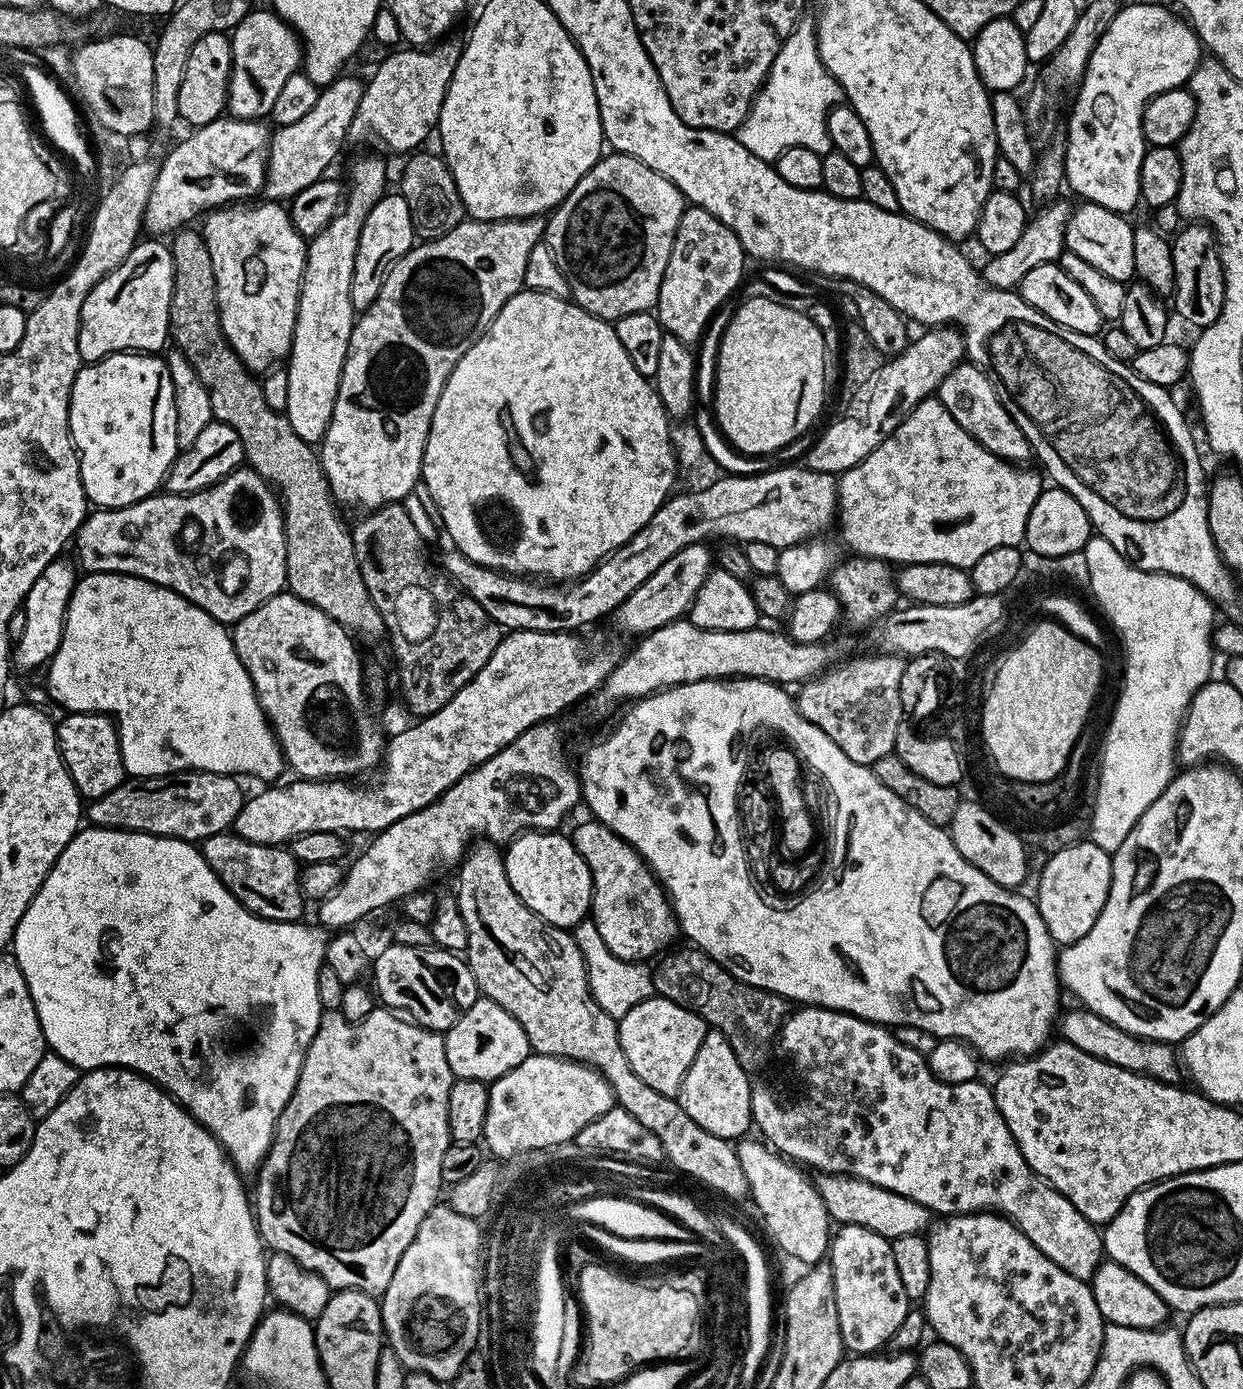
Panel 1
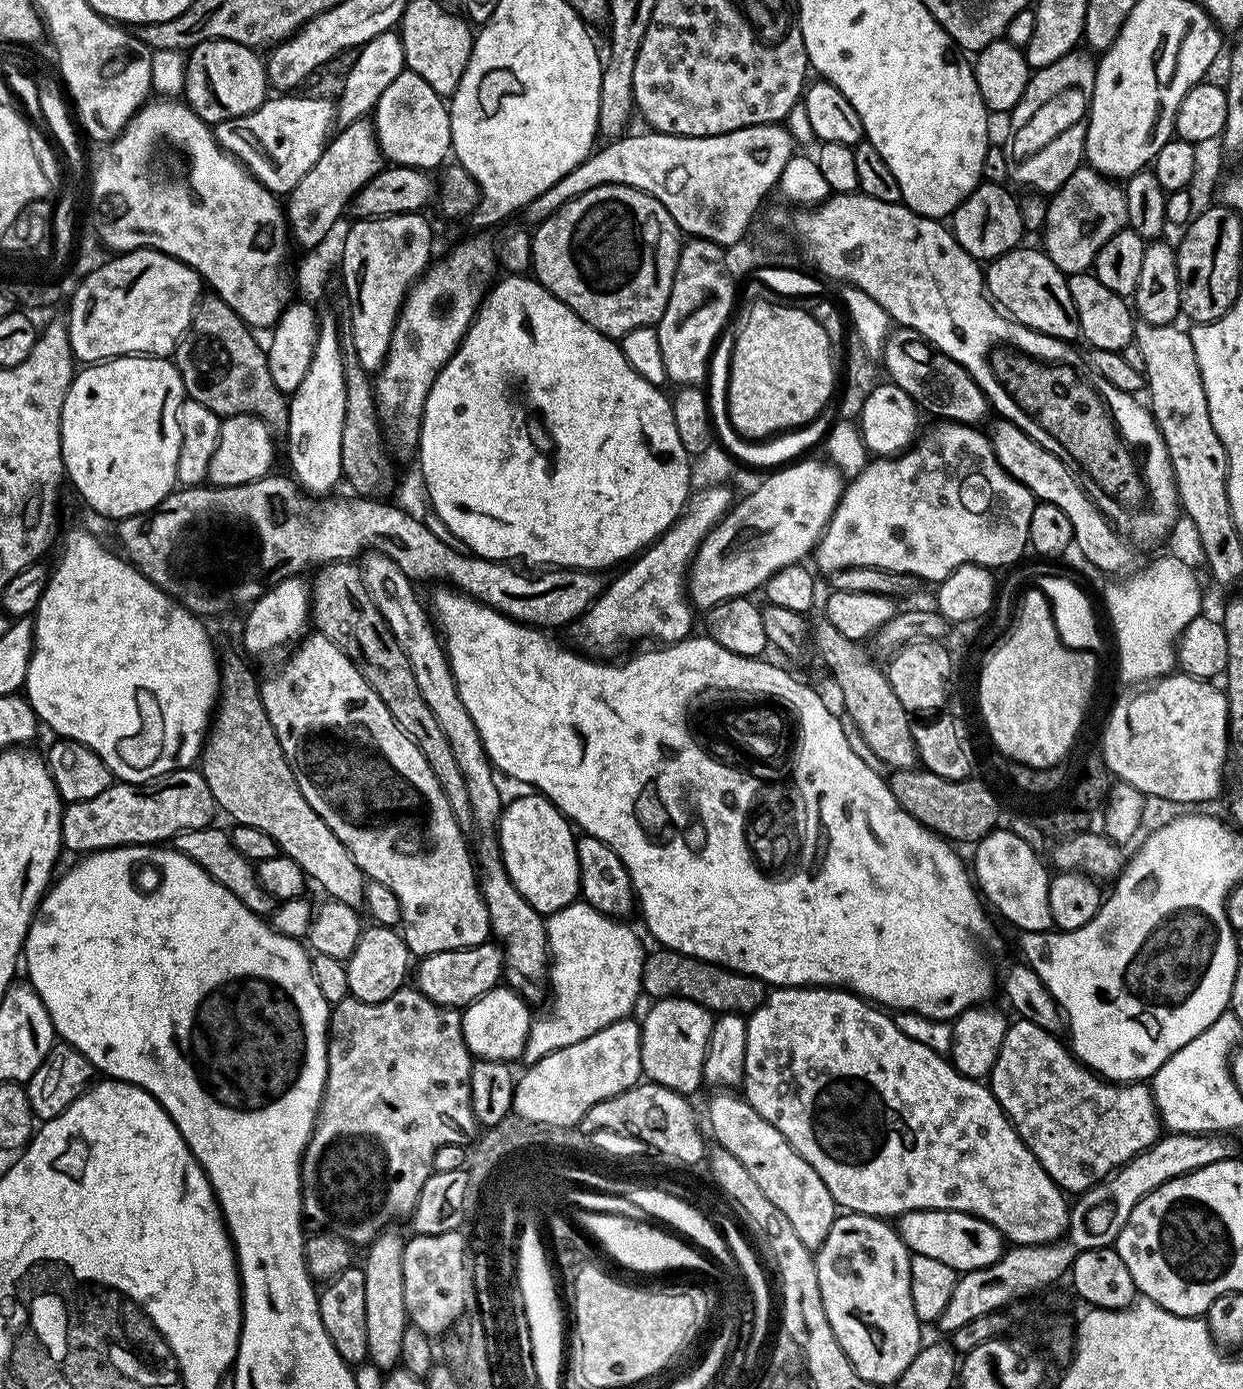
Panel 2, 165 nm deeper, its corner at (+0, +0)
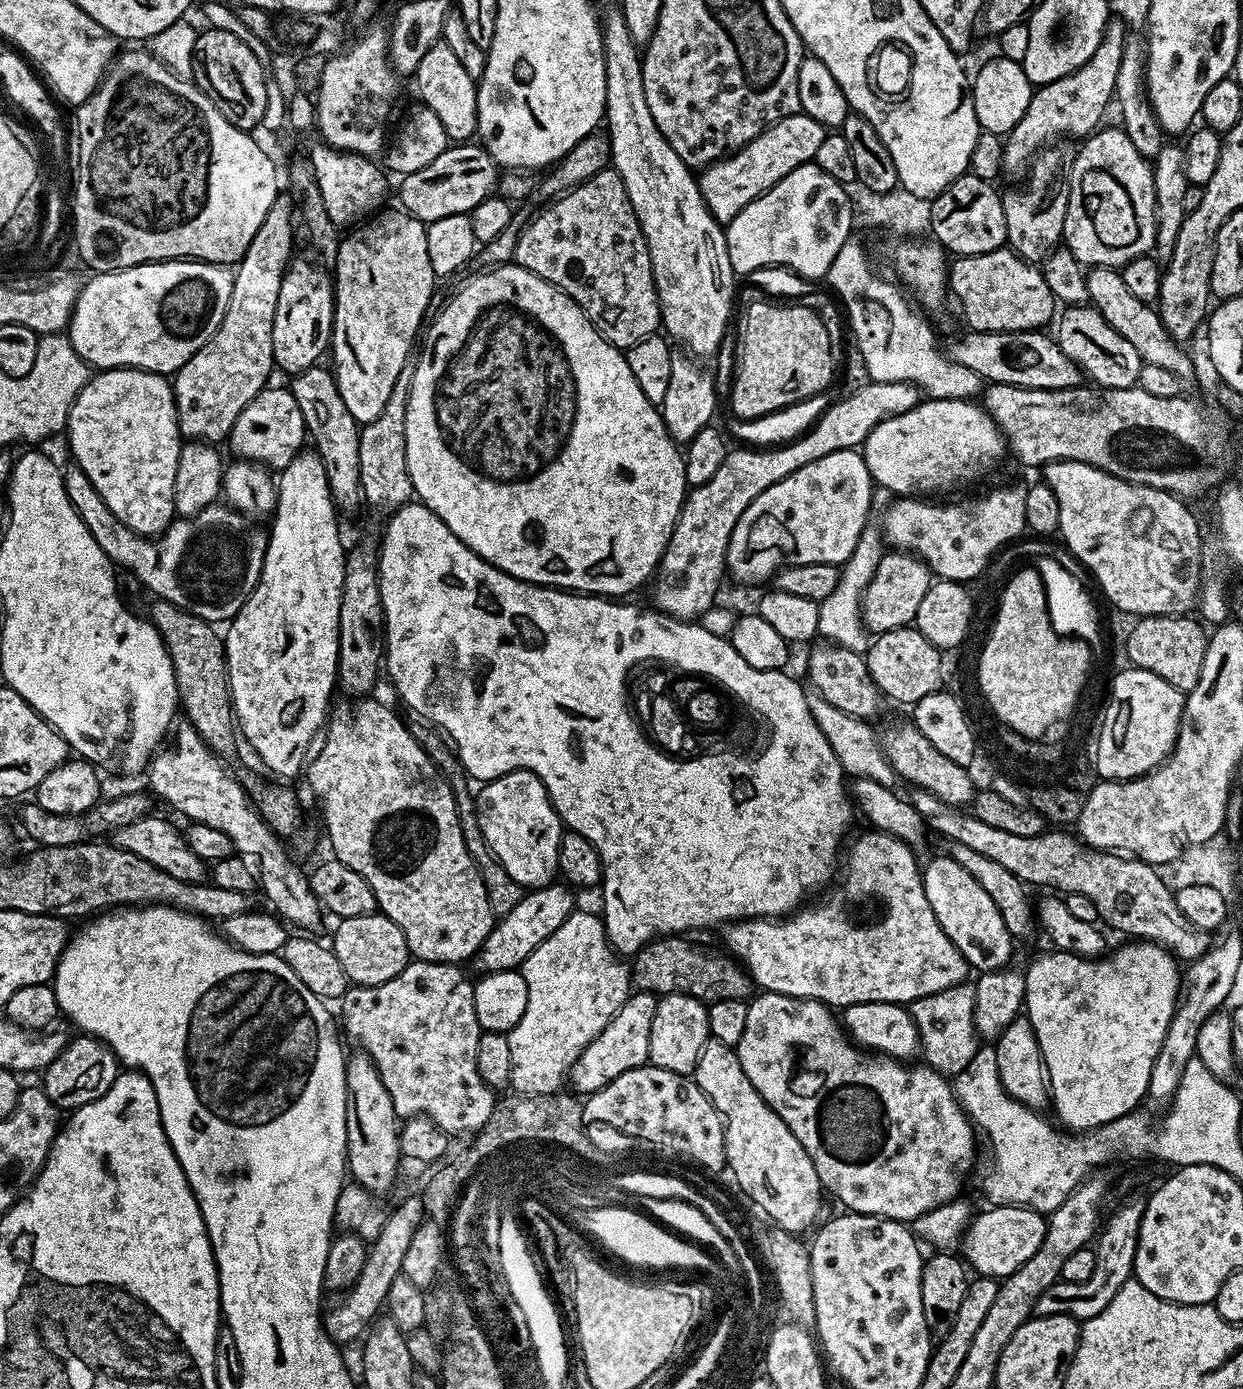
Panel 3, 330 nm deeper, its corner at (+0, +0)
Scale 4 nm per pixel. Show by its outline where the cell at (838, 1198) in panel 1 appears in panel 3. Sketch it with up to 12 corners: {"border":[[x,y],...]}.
{"border":[[1015,1204],[985,1207],[962,1233],[973,1273],[1014,1274],[1048,1229]]}

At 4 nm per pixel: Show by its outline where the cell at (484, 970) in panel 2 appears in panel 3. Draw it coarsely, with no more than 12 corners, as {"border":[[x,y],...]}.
{"border":[[564,882],[525,891],[478,953],[519,969],[577,907]]}

